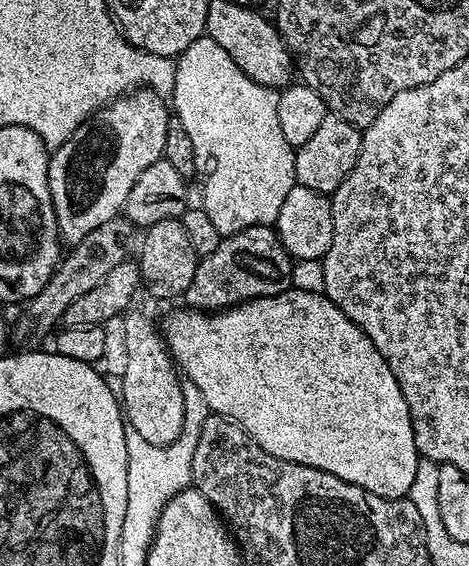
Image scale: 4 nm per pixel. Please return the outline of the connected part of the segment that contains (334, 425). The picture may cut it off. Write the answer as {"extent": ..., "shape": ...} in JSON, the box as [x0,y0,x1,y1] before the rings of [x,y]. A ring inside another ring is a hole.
{"extent":[163,286,419,500],"shape":[[[291,286],[286,292],[280,292],[278,296],[247,300],[226,307],[224,310],[198,310],[193,306],[182,307],[178,312],[173,312],[166,318],[163,340],[180,375],[191,381],[199,390],[199,394],[203,394],[205,407],[210,413],[226,416],[228,420],[239,425],[260,448],[267,450],[267,454],[275,458],[327,470],[327,474],[335,474],[335,478],[343,478],[343,482],[351,482],[363,490],[371,490],[371,494],[379,494],[392,500],[408,497],[411,482],[415,482],[419,471],[419,453],[415,446],[413,423],[411,414],[407,410],[407,402],[403,398],[403,390],[399,390],[399,382],[395,382],[395,374],[391,374],[391,366],[387,366],[383,354],[375,350],[375,342],[371,342],[371,338],[367,338],[367,334],[363,334],[363,330],[359,330],[359,326],[355,326],[355,322],[351,322],[347,314],[343,314],[343,310],[333,305],[328,296],[315,292],[304,292]]]}

